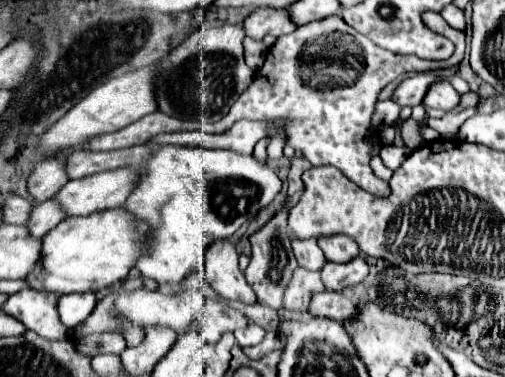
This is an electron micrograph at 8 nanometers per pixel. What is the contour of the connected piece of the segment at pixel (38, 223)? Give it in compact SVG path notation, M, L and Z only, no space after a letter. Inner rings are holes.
M52 198L52 200L42 202L40 206L34 208L30 222L28 222L28 230L32 234L36 234L36 238L42 238L48 230L52 230L64 218L66 218L64 210L60 210L60 204L56 202L56 198Z

